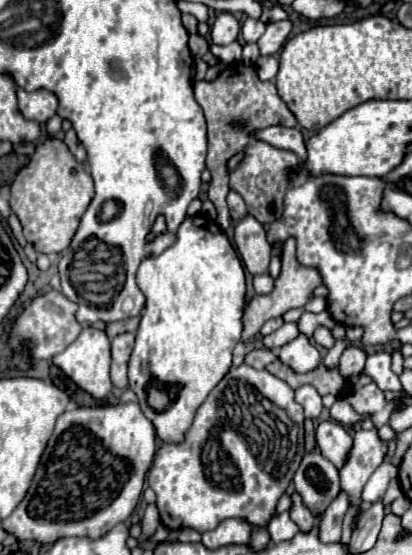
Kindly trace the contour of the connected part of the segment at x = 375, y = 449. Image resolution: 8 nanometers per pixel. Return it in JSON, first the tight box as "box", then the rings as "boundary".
{"box":[339,429,387,505],"boundary":[[[359,429],[353,437],[353,447],[347,455],[347,463],[339,469],[341,489],[349,493],[351,505],[359,503],[359,495],[371,473],[383,463],[387,445],[377,437],[377,431]]]}

